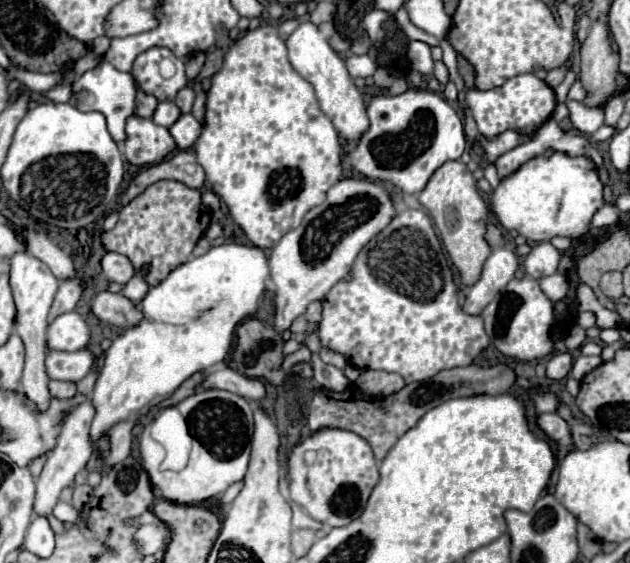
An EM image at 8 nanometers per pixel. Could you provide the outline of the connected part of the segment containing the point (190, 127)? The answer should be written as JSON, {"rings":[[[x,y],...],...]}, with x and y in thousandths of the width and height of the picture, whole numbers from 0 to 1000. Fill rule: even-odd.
{"rings":[[[289,202],[276,224],[270,224],[270,238],[276,242],[286,266],[305,263],[321,234],[321,220],[305,202]]]}

